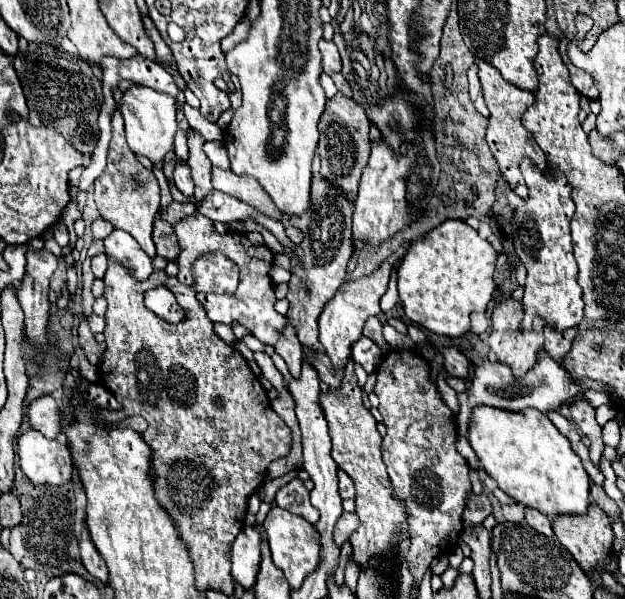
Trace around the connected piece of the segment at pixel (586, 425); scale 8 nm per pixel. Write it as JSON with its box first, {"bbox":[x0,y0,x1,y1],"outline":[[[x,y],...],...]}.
{"bbox":[570,401,604,463],"outline":[[[574,401],[570,405],[570,415],[572,415],[572,423],[592,441],[590,459],[594,463],[598,463],[602,449],[604,449],[604,441],[602,441],[602,427],[598,425],[598,421],[594,417],[594,407],[586,401]]]}

